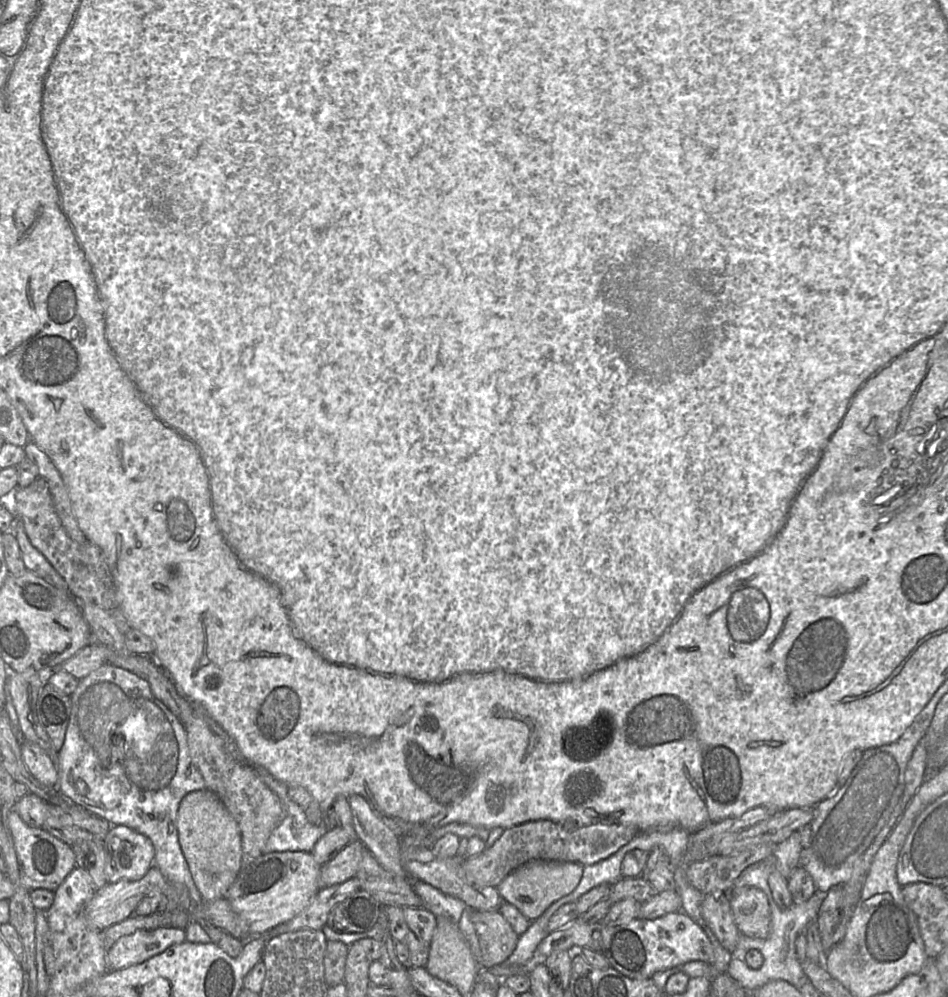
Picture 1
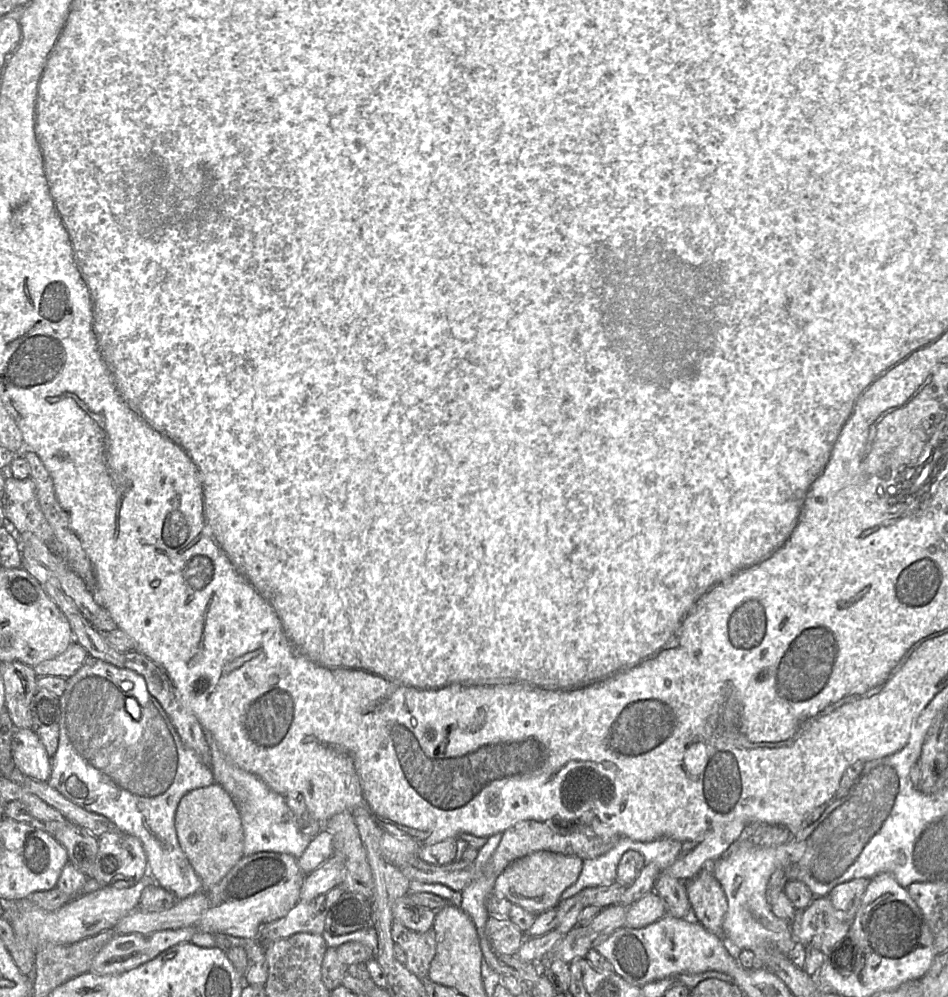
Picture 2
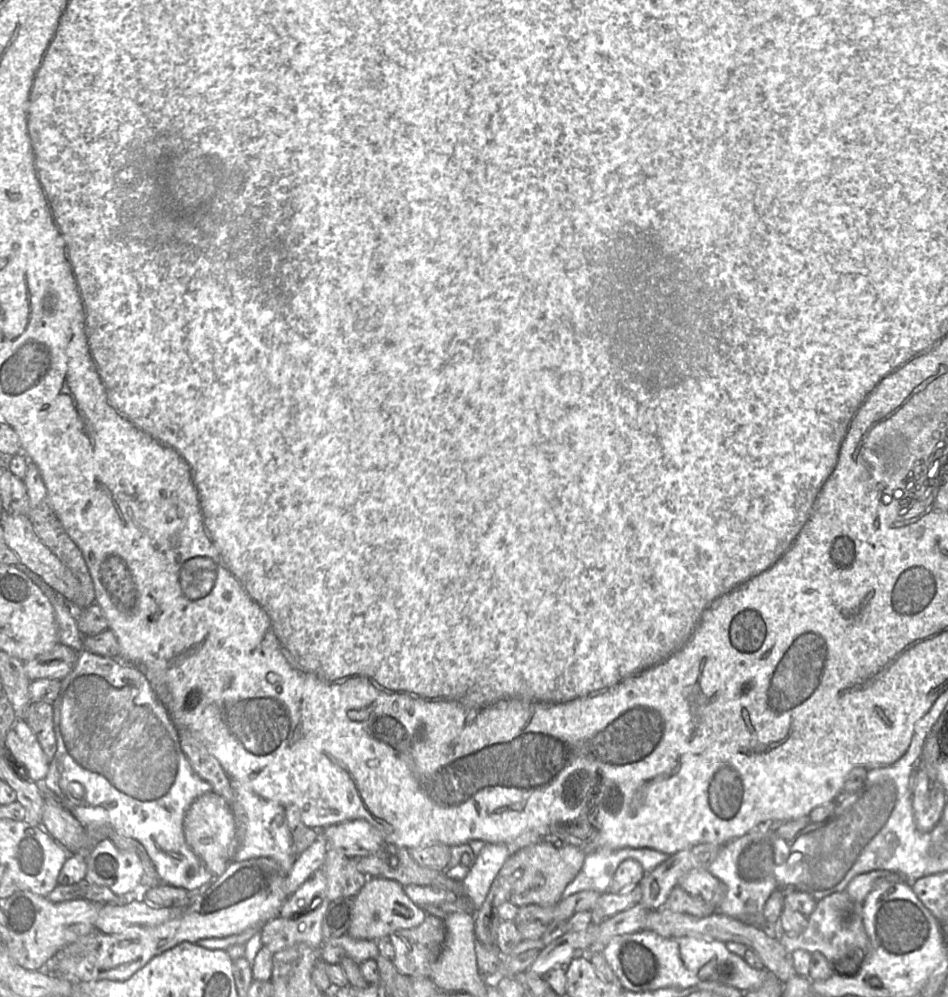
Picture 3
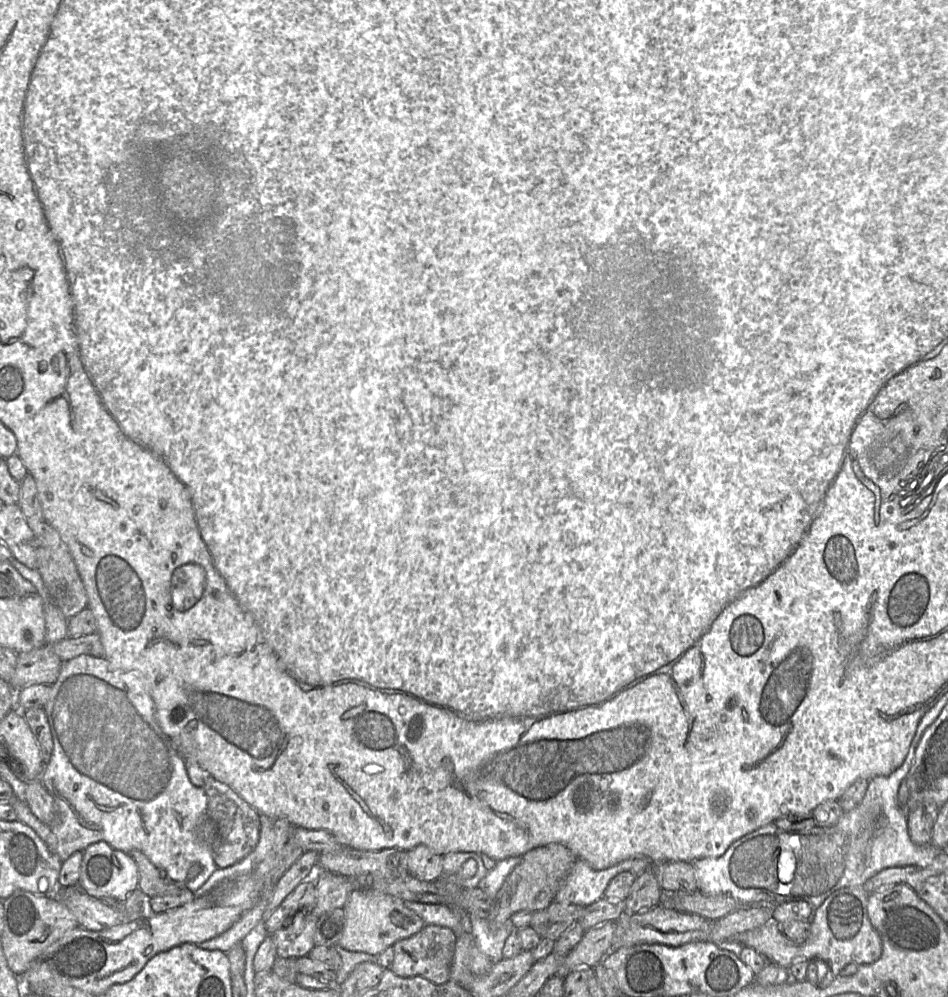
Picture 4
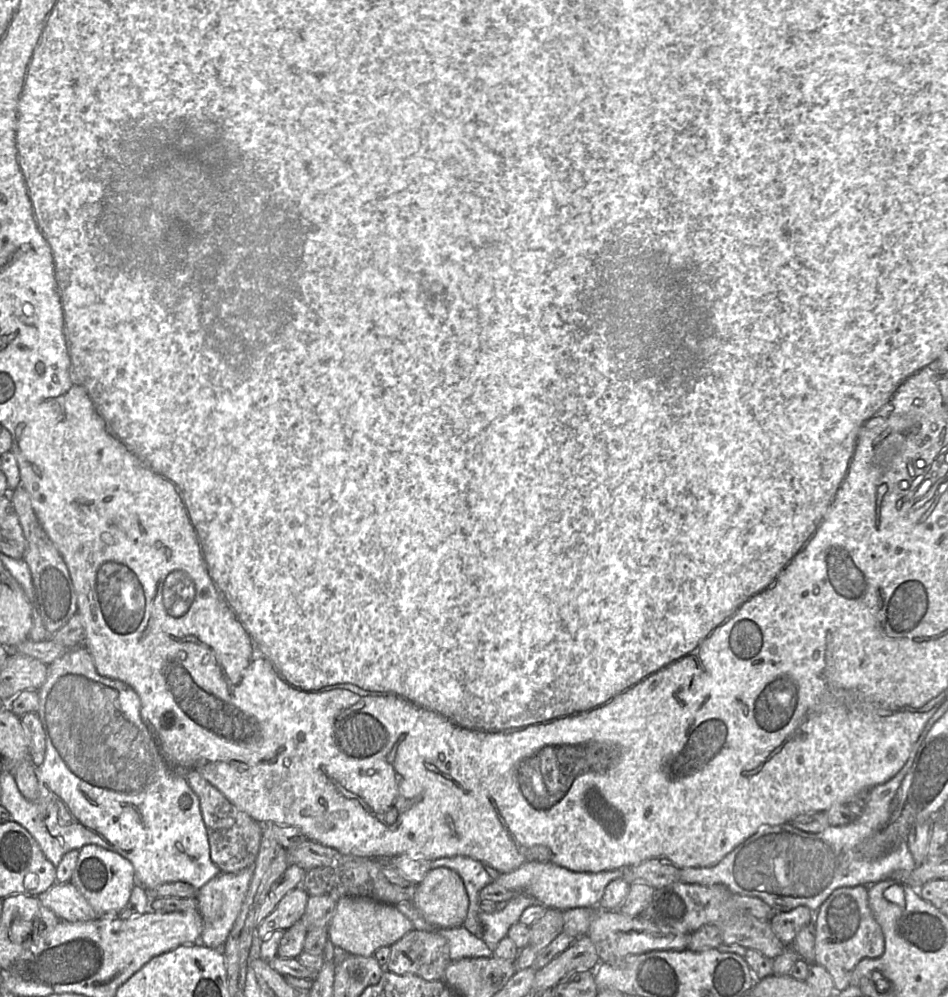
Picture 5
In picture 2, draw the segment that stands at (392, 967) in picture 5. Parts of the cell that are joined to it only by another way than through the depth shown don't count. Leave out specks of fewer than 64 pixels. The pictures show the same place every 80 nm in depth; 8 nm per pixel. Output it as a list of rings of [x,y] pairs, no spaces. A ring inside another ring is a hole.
[[[393,920],[391,935],[406,953],[406,968],[419,979],[426,977],[436,953],[436,934],[434,929],[419,933]]]

